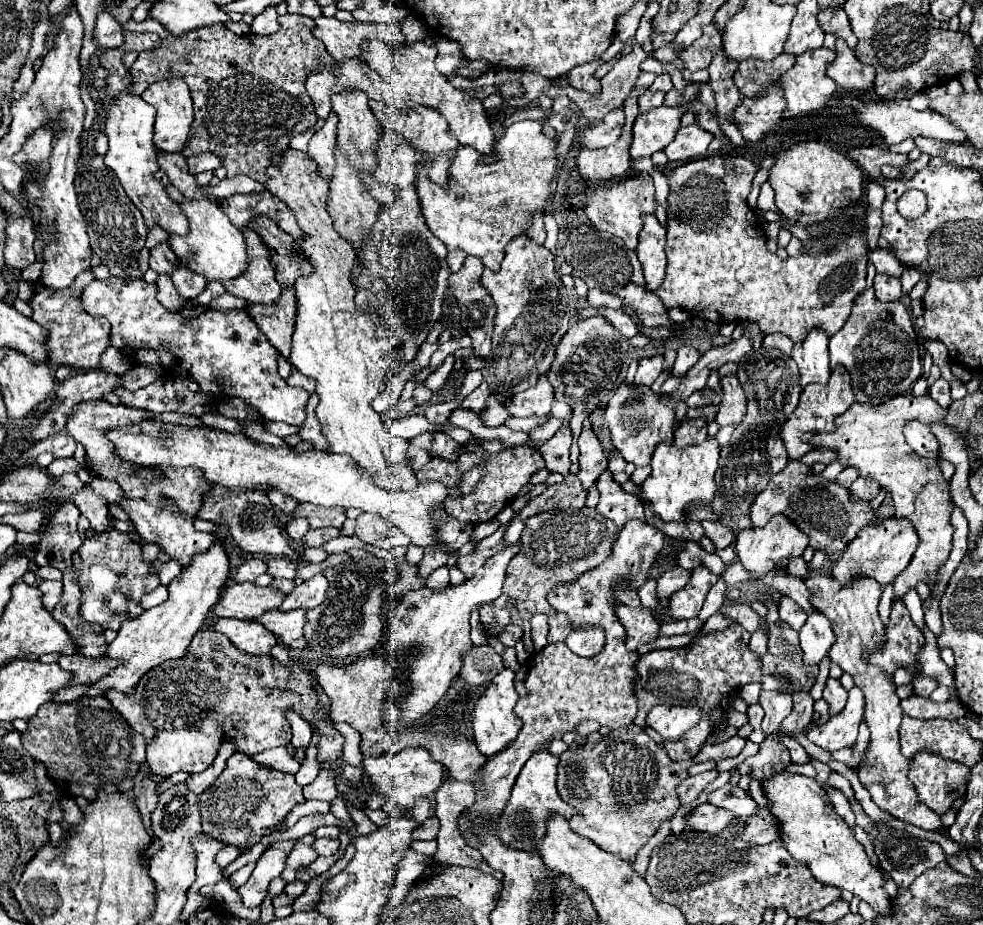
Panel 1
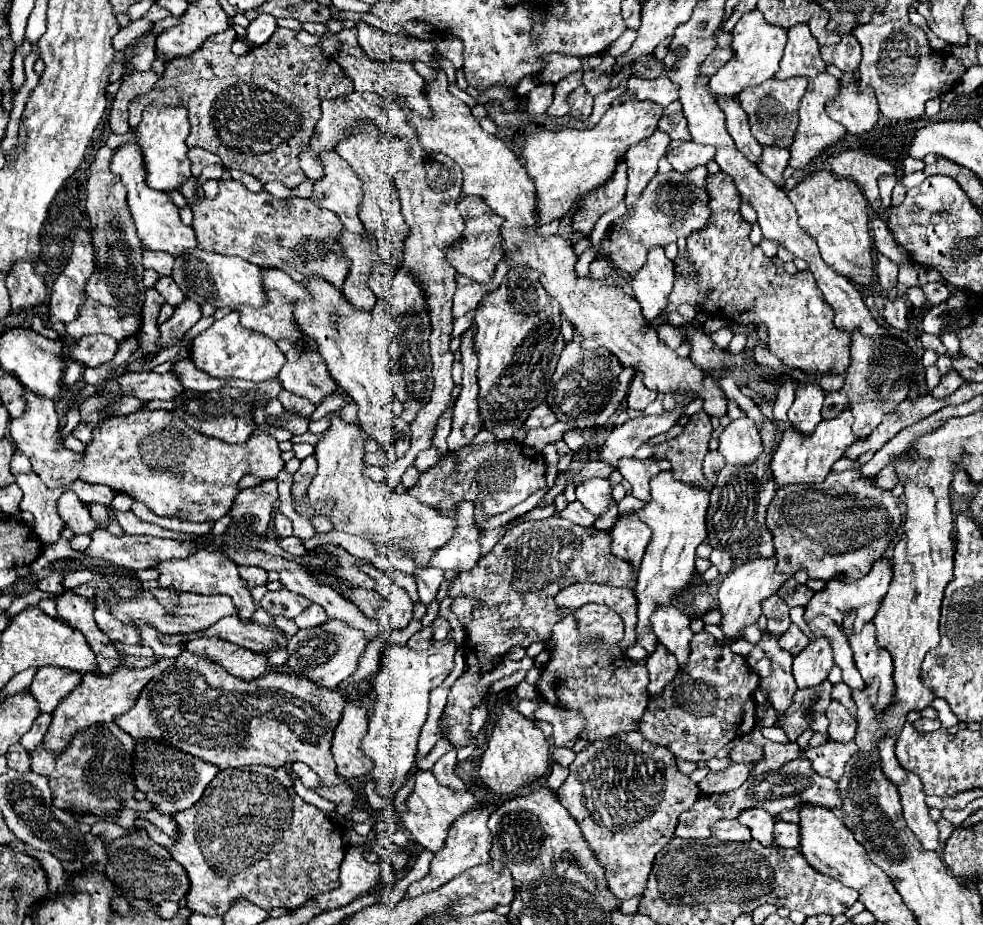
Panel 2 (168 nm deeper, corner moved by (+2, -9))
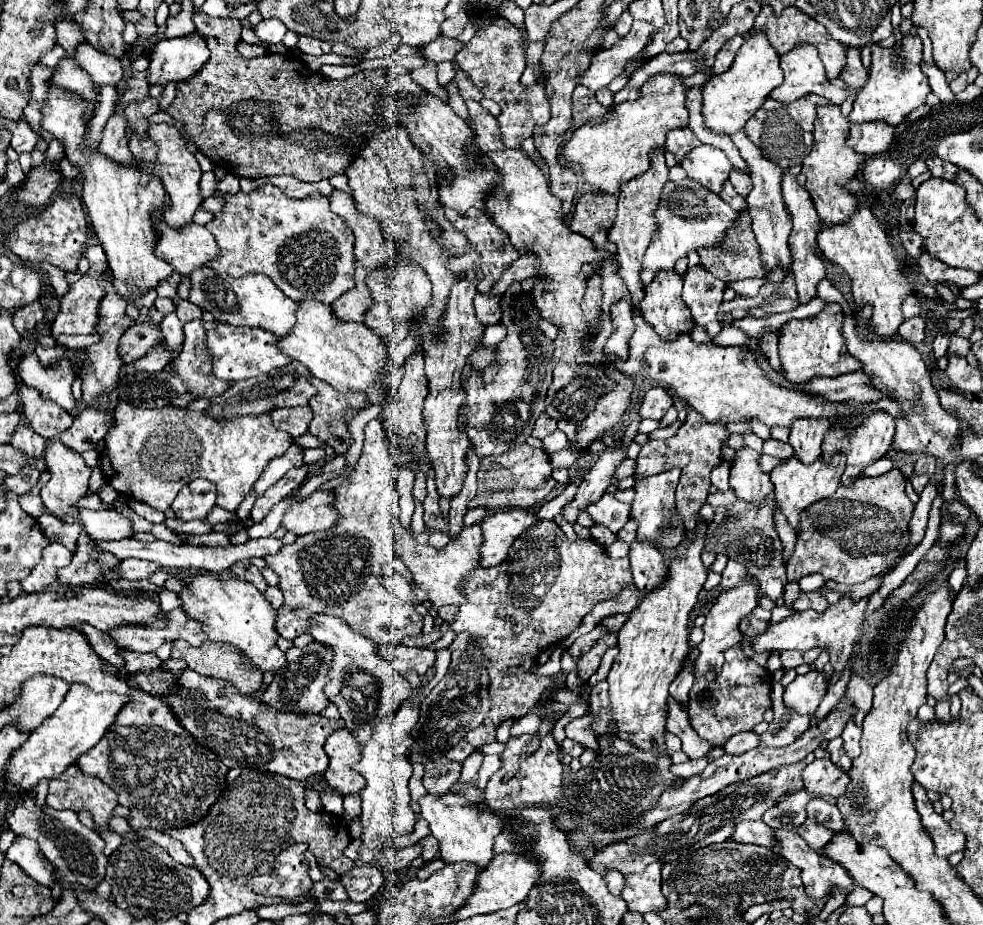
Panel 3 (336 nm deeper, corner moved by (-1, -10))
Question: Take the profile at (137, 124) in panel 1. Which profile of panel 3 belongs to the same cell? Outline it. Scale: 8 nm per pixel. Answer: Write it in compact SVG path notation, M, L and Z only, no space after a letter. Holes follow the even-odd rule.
M159 217L155 219L155 229L161 233L155 253L181 275L191 275L195 269L209 265L219 255L213 235L201 225L189 223L183 231L175 231Z

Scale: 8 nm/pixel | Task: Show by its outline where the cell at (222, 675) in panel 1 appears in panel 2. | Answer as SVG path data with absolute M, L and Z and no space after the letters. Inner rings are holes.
M182 650L176 666L152 678L140 692L134 708L114 722L140 742L172 746L214 764L218 770L248 764L280 768L284 762L300 760L320 776L320 786L315 792L336 804L336 812L346 818L356 806L356 794L338 776L330 754L332 734L342 708L342 692L316 686L308 678L270 670L246 682L228 674L218 662Z

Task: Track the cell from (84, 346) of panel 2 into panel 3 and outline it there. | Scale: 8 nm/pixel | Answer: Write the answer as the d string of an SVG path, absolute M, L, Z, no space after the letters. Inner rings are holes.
M141 323L141 325L133 325L131 329L127 329L121 335L121 343L119 343L119 357L123 363L133 363L141 357L145 357L151 349L157 347L157 343L163 343L165 337L161 333L161 325L159 323Z

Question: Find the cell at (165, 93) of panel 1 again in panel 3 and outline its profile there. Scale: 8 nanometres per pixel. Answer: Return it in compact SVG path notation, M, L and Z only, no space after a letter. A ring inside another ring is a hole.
M153 125L149 131L149 137L157 143L159 153L157 153L157 163L147 163L147 161L139 161L139 169L143 179L147 181L151 175L157 175L163 181L163 187L167 191L167 197L171 199L171 207L169 211L165 211L163 219L169 227L173 229L183 229L185 225L189 225L193 221L195 211L199 209L199 205L203 203L201 191L199 191L199 181L201 181L201 167L197 163L197 159L193 157L193 153L187 151L183 137L179 135L179 129L173 125Z

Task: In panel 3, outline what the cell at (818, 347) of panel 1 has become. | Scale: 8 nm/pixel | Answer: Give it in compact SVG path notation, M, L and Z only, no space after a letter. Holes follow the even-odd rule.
M799 419L795 427L791 427L789 445L793 447L793 455L801 463L813 463L821 455L821 443L827 435L831 423L819 423L811 419Z

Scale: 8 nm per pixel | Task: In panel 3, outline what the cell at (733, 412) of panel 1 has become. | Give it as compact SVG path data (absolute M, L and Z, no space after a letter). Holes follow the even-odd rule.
M743 447L737 451L733 467L731 467L731 489L735 491L735 497L743 499L745 503L757 505L765 501L771 493L771 481L767 473L761 473L759 469L759 453Z

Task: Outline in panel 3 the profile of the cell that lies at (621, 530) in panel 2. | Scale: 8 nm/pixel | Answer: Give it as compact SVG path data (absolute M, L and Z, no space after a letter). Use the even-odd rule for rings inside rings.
M635 539L629 551L629 559L633 581L643 593L651 593L655 587L665 583L665 577L661 577L661 569L667 569L665 557L661 557L659 551L651 547L651 543L637 543Z

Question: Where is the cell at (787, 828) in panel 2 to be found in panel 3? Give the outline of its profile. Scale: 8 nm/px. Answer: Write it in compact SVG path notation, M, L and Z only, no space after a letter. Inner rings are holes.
M807 819L801 827L797 827L795 829L811 847L815 847L817 851L821 851L831 839L833 839L833 831L831 829L827 829L827 827L823 827L823 825L819 825L817 821L813 821L813 819Z

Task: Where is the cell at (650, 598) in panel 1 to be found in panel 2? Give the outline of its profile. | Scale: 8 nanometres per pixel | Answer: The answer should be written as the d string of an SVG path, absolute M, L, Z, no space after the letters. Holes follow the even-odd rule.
M668 604L668 606L656 606L650 622L654 634L658 636L658 642L664 644L682 666L684 660L688 660L688 646L692 640L690 618Z

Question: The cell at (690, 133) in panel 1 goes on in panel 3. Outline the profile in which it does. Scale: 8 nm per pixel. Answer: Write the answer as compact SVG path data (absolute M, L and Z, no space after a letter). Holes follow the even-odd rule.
M699 145L695 151L691 151L691 155L687 155L687 159L683 159L681 167L691 179L713 193L721 193L721 187L733 169L727 155L711 145Z

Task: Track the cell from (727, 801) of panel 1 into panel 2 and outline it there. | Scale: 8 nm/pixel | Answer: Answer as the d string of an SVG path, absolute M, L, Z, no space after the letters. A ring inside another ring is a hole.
M748 808L738 814L740 824L748 826L752 832L752 838L758 840L764 846L772 844L772 828L774 828L774 816L770 816L766 810L760 808Z

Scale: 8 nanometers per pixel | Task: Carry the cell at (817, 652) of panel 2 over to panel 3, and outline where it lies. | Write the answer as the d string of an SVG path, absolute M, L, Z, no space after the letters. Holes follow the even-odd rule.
M809 671L807 675L797 677L785 687L783 693L783 703L785 707L797 711L799 715L813 717L823 695L827 693L825 689L825 675L817 671Z

